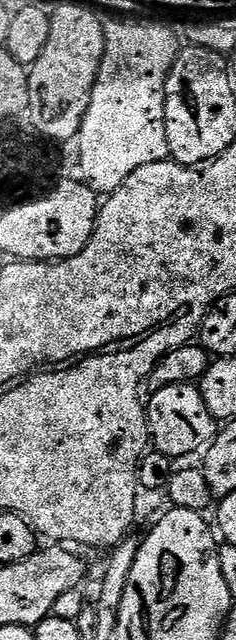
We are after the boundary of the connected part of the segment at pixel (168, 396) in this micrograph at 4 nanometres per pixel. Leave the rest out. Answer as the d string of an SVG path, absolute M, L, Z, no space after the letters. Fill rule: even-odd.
M196 383L168 384L156 389L152 395L147 400L149 439L152 447L157 447L163 455L176 458L197 452L217 435L218 421L214 420L211 410L207 410L207 402L203 402L203 394Z

